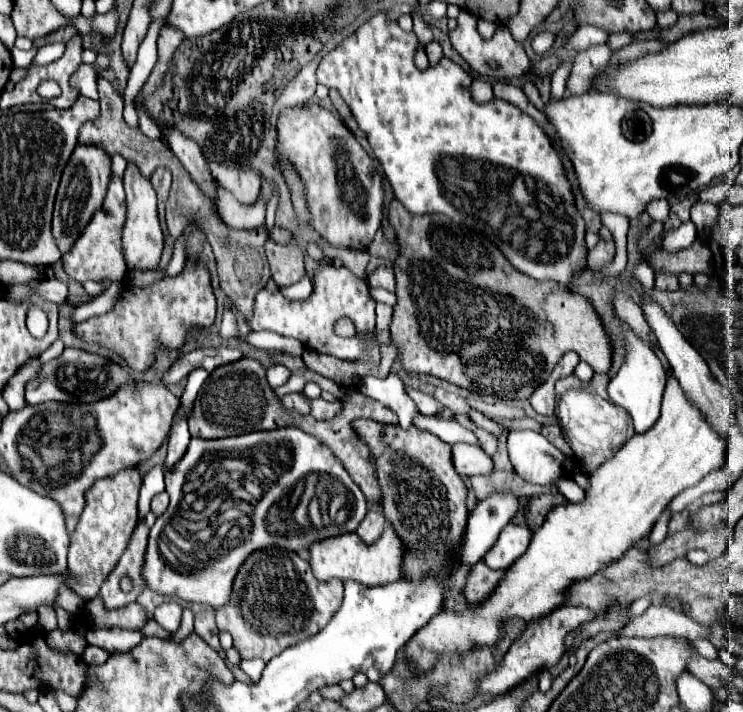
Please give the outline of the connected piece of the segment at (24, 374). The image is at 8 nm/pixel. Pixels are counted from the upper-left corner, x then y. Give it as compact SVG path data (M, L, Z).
M33 358L27 366L23 366L23 368L5 384L5 388L1 390L1 394L3 394L5 402L9 404L9 410L21 410L21 408L25 406L25 398L23 398L25 384L39 374L39 368L41 368L39 358Z

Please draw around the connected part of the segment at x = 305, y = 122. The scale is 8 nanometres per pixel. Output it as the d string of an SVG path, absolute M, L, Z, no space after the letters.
M323 106L285 108L277 124L277 156L287 156L307 186L307 204L313 228L339 248L361 248L371 244L383 220L385 188L383 176L373 166L349 128Z

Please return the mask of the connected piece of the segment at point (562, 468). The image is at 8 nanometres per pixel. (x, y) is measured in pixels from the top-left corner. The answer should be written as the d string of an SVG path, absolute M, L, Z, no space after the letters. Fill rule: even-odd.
M511 430L507 436L507 452L515 472L527 482L547 486L559 476L569 476L575 460L563 456L545 436L535 430Z

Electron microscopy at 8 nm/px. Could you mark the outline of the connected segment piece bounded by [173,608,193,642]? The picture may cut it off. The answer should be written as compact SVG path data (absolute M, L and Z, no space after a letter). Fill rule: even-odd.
M185 608L185 618L183 618L183 622L181 622L179 632L173 634L173 640L179 642L179 640L187 638L191 632L193 632L193 610L191 610L191 608Z

